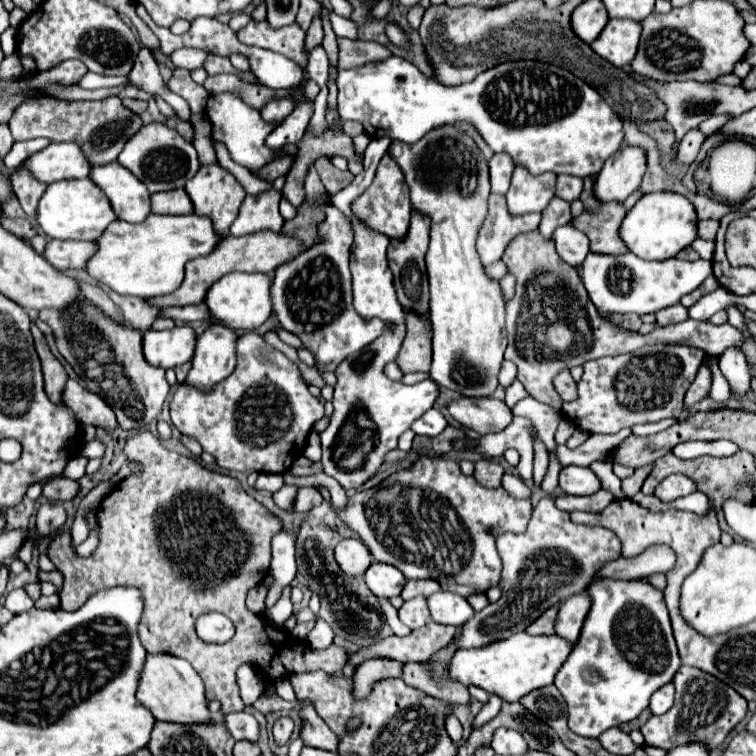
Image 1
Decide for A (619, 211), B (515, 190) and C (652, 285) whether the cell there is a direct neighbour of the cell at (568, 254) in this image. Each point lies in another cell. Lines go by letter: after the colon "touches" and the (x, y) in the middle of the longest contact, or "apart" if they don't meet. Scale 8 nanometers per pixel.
A: touches (585, 234)
B: apart
C: touches (583, 260)

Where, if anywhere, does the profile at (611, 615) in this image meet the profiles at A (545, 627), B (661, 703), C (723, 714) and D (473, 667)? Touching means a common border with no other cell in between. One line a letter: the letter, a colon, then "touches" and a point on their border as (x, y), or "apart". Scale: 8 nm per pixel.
A: apart
B: touches (655, 692)
C: touches (675, 673)
D: touches (563, 664)

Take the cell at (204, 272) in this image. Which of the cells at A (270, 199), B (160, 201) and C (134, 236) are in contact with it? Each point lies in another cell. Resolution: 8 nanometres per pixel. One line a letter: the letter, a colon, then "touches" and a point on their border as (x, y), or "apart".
A: touches (254, 232)
B: apart
C: touches (184, 272)

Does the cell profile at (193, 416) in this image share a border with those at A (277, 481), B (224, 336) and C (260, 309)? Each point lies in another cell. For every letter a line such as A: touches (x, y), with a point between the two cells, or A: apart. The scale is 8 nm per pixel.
A: touches (272, 473)
B: touches (221, 380)
C: touches (247, 330)

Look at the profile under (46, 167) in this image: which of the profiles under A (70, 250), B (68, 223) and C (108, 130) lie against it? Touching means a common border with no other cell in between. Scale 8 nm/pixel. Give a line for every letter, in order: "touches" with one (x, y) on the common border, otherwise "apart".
A: apart
B: touches (67, 179)
C: touches (79, 147)

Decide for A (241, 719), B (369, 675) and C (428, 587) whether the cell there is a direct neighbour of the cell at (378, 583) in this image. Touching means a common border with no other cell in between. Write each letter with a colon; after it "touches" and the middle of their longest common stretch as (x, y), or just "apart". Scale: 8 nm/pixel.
A: apart
B: apart
C: touches (403, 587)

